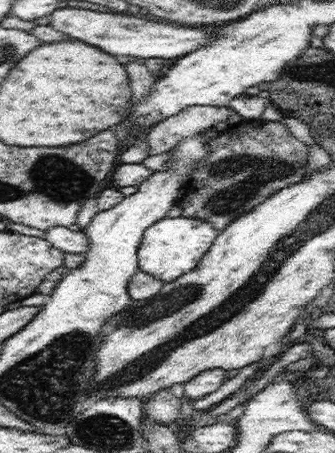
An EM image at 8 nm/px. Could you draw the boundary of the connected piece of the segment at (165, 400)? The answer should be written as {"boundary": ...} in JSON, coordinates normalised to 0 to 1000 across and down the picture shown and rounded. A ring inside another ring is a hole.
{"boundary":[[[481,859],[430,883],[430,914],[475,938],[513,940],[540,918],[543,881],[516,872],[510,859]]]}

